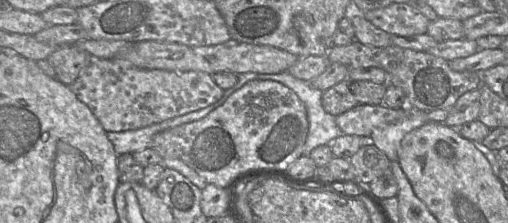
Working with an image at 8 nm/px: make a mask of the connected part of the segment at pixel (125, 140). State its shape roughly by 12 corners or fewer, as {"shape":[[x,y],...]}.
{"shape":[[208,107],[135,130],[107,132],[118,155],[150,147],[157,133],[199,120]]}

